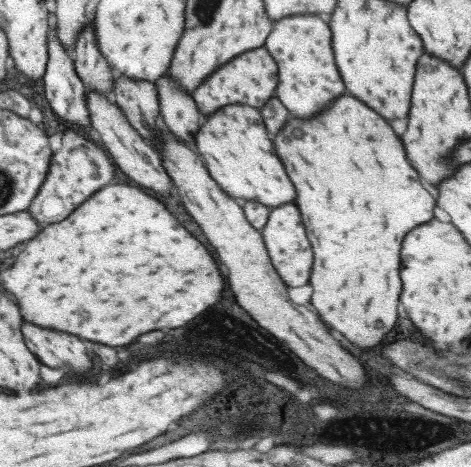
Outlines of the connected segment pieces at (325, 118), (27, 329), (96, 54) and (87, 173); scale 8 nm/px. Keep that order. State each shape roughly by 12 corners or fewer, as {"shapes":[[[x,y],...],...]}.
{"shapes":[[[351,96],[273,148],[311,306],[363,350],[397,322],[401,240],[434,218]],[[23,324],[23,342],[43,366],[87,374],[75,336]],[[93,20],[70,55],[85,92],[110,96],[113,76],[97,48]],[[69,129],[35,200],[39,224],[63,220],[111,184],[102,146]]]}

